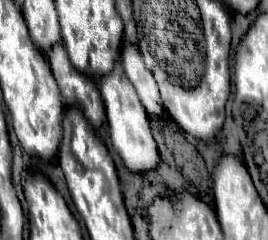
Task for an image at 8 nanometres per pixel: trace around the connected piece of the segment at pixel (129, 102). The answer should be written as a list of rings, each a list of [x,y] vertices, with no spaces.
[[[118,62],[114,66],[112,74],[106,74],[100,80],[100,94],[104,100],[104,108],[106,108],[106,120],[108,120],[108,132],[110,132],[112,146],[118,152],[118,156],[122,158],[122,164],[126,166],[126,170],[130,170],[134,174],[154,172],[160,164],[160,156],[158,156],[156,140],[152,136],[150,120],[148,120],[148,114],[146,114],[134,86],[128,82],[128,78]]]

